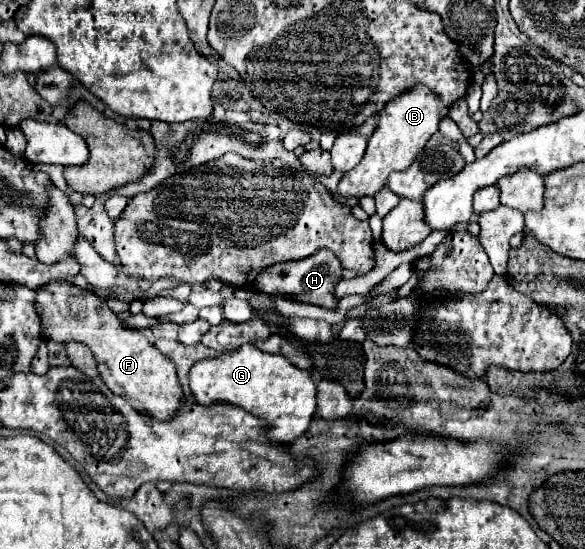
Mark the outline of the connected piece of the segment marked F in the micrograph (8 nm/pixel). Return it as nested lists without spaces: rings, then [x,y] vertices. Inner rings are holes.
[[[49,282],[35,290],[35,310],[41,320],[41,338],[58,343],[81,342],[81,344],[85,344],[97,360],[97,368],[99,368],[103,382],[109,386],[109,390],[115,396],[125,398],[135,410],[155,416],[159,420],[167,420],[173,416],[173,412],[177,412],[183,392],[181,392],[173,362],[169,358],[165,358],[141,332],[123,328],[117,314],[103,302],[101,296],[97,296],[91,290],[81,290],[73,284]]]

